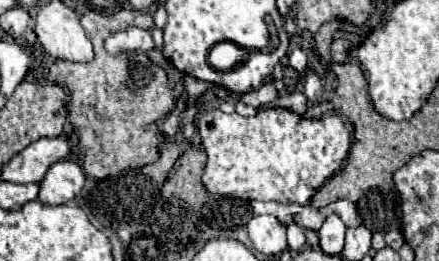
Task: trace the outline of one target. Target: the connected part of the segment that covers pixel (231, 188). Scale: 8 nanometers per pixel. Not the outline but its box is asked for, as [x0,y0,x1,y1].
[198,107,350,205]

